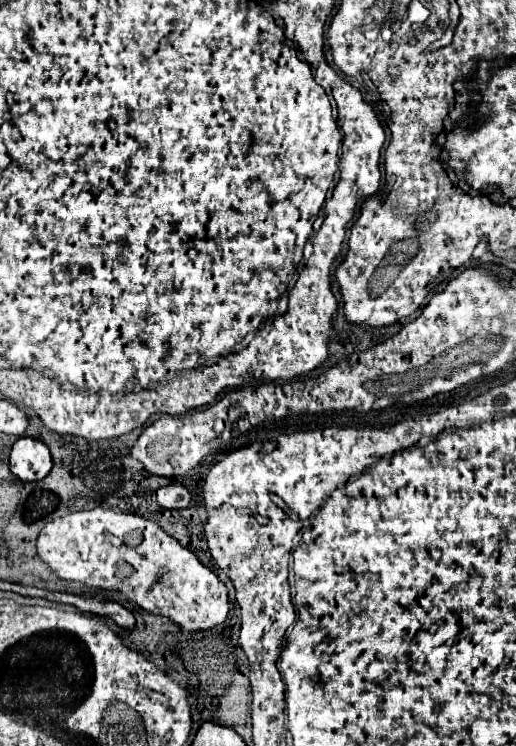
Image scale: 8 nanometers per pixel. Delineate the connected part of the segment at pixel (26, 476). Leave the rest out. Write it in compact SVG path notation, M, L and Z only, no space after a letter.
M32 437L18 439L12 447L10 459L12 473L22 481L40 481L50 473L54 465L46 443Z

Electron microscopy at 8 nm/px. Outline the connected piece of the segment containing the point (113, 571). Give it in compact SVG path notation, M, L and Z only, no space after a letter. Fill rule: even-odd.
M96 507L50 521L38 537L38 555L60 579L116 589L148 613L162 613L186 631L206 631L226 621L230 599L218 575L166 535L156 521ZM140 589L140 591L138 591Z

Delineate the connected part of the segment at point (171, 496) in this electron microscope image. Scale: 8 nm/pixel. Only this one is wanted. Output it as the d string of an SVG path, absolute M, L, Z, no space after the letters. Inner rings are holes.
M168 485L158 489L158 504L166 509L186 509L192 503L192 493L184 485Z

